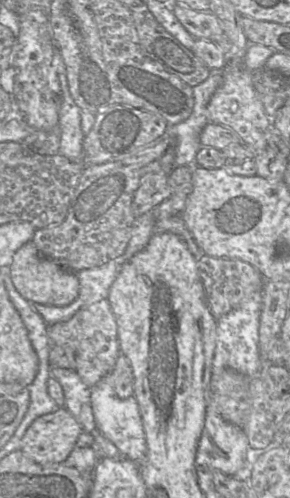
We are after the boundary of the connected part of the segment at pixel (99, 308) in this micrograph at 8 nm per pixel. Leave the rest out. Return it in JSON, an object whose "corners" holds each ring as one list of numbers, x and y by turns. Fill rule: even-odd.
{"corners":[[107,299,80,309,68,321,48,325,47,331,51,345,69,345,74,348,75,371,89,388,111,373,121,354,117,323]]}

